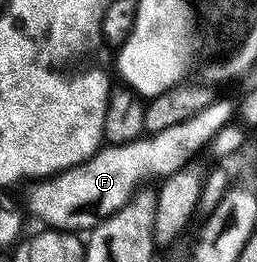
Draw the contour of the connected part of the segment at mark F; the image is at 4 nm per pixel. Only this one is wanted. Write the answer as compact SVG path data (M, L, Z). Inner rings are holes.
M216 98L197 115L192 115L184 122L174 123L165 130L126 144L103 145L84 163L54 176L33 181L28 192L28 208L41 220L41 225L49 229L87 233L98 227L107 216L114 215L141 185L140 180L144 176L167 178L185 169L189 161L206 148L215 134L233 121L235 114L234 100Z

